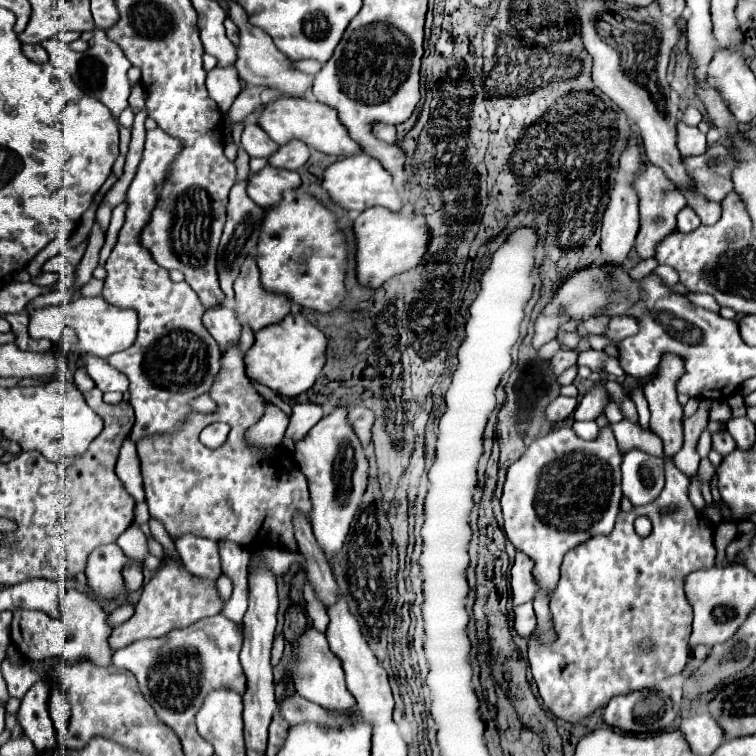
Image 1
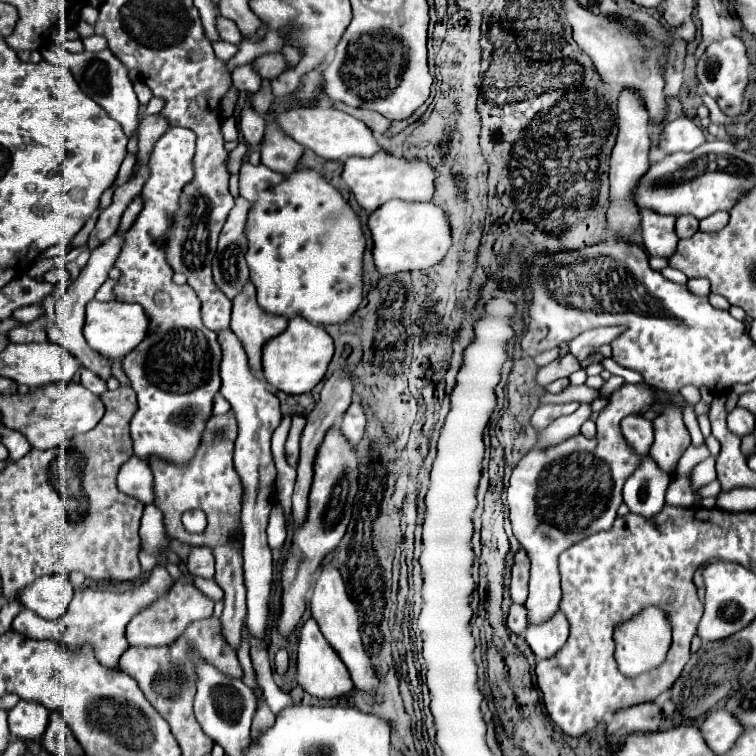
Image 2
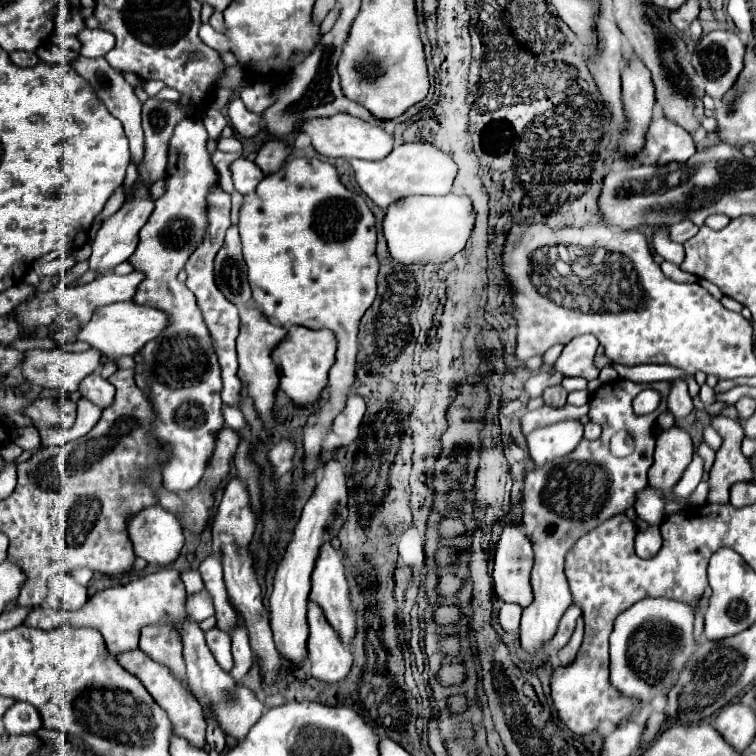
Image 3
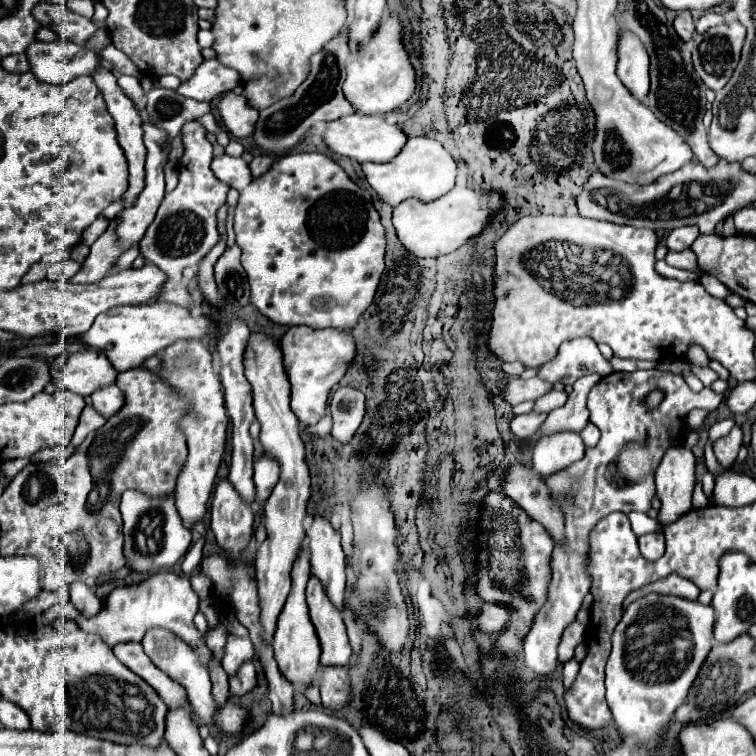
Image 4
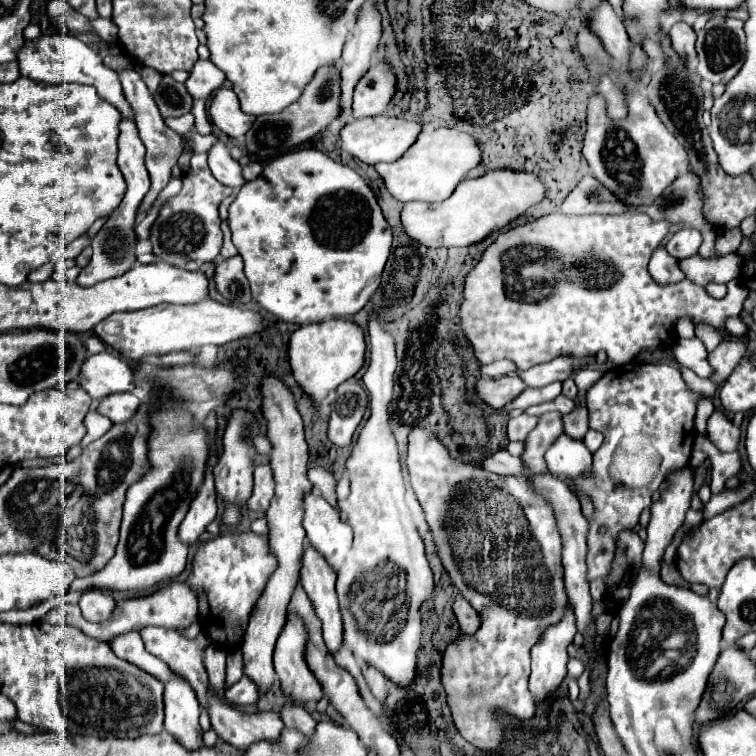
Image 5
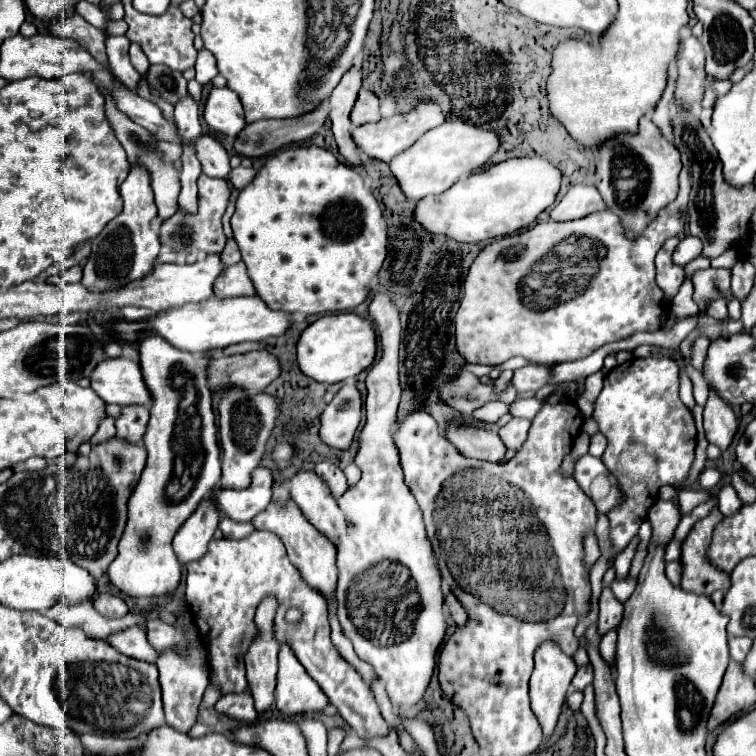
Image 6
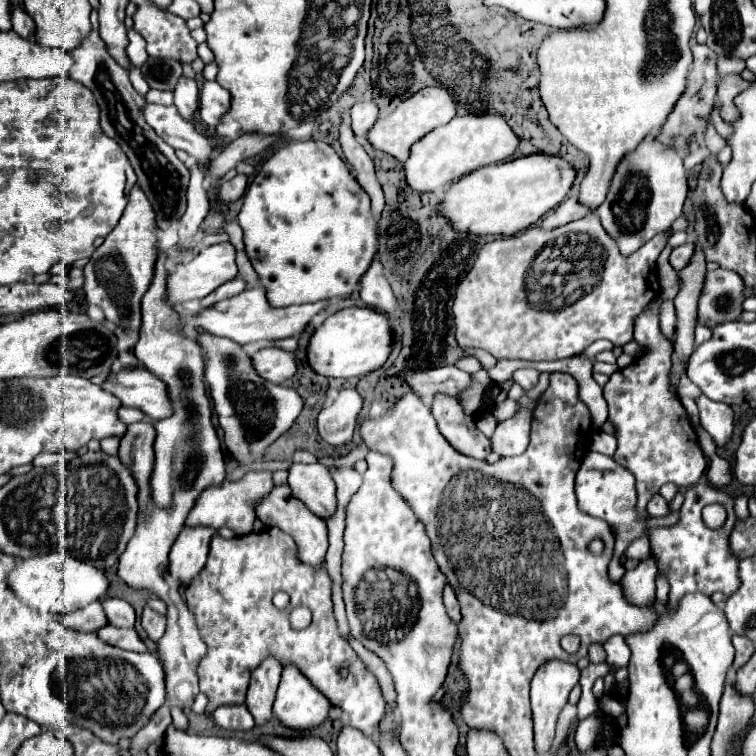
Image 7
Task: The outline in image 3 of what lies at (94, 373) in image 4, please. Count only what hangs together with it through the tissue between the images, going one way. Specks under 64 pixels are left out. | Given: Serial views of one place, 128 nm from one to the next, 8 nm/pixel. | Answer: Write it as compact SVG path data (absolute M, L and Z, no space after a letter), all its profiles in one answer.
M54 348L54 350L28 350L26 358L20 366L24 378L30 384L38 384L45 389L62 390L62 392L78 392L80 382L90 376L92 372L98 372L98 368L102 368L102 354L96 352L94 348L84 350L84 352L68 352L62 348Z

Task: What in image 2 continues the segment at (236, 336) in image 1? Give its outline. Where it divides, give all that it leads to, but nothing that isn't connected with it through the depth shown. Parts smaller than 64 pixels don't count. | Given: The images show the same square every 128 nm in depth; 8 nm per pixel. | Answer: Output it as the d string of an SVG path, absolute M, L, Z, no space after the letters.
M232 330L218 332L218 340L222 344L222 364L220 364L220 378L222 378L222 396L232 404L238 422L238 438L234 450L234 468L242 480L244 496L242 496L242 542L244 542L244 582L246 582L246 602L248 602L248 616L246 626L252 636L266 638L268 630L268 600L270 600L270 586L272 586L272 552L266 542L266 526L268 516L274 506L274 482L276 482L276 466L272 462L270 452L270 438L276 426L280 424L280 404L278 398L266 388L264 380L258 380L244 356L244 348Z

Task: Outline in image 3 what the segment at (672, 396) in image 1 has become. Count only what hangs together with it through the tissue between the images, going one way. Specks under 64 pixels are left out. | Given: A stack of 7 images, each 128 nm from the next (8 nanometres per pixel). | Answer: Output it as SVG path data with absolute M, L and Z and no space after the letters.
M672 426L670 430L660 432L656 438L654 464L648 470L650 486L660 488L664 492L672 490L692 462L692 456L694 446L682 426Z

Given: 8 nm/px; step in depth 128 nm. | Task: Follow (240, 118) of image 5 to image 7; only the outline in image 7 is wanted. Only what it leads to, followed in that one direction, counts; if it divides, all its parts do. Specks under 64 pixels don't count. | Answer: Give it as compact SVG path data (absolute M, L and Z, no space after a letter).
M204 82L200 90L200 118L208 126L216 126L222 114L230 108L230 94L218 82Z

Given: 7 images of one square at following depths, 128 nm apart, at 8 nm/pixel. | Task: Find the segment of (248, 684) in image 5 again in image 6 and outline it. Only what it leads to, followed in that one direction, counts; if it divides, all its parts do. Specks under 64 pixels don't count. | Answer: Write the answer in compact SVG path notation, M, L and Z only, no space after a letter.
M242 692L242 694L226 694L222 696L214 708L220 712L220 714L226 714L238 722L256 722L258 714L254 710L254 700L250 696L250 692Z

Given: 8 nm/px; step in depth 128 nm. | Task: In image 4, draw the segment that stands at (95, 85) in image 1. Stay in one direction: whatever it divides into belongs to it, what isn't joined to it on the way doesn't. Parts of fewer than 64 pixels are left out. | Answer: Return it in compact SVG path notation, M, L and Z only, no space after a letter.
M100 68L100 72L94 76L94 82L96 86L100 88L100 92L104 94L104 100L108 104L108 112L112 114L114 122L116 122L116 132L118 132L118 142L120 142L120 148L124 150L124 156L128 160L128 172L130 172L130 188L126 190L124 198L122 198L122 208L130 208L138 194L142 192L144 188L144 160L146 160L146 148L144 148L144 140L142 140L142 118L136 110L136 106L132 104L132 100L120 90L120 86L116 84L116 76L112 72L108 72L106 68Z

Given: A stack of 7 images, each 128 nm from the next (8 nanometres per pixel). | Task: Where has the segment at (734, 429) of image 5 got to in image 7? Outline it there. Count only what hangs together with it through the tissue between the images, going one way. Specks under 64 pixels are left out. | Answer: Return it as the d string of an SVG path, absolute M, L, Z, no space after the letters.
M706 396L696 398L696 406L700 410L700 422L702 428L712 436L716 446L724 446L734 430L734 412L724 402L708 400Z

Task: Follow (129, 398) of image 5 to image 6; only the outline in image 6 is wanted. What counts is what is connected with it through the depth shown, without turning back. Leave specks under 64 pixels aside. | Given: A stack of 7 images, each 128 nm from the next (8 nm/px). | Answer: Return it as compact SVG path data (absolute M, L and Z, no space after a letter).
M124 406L122 416L116 420L116 430L122 440L130 440L130 444L142 444L146 426L148 426L150 410L142 406Z

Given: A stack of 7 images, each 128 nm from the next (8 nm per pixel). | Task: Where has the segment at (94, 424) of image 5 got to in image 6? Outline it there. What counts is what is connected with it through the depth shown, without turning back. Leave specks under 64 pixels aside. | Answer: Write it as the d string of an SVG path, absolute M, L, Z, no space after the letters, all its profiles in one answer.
M106 418L106 420L102 420L102 424L100 424L100 428L98 428L98 432L92 436L92 444L100 444L100 442L104 442L104 440L110 440L112 436L116 436L116 428L114 428L114 418Z

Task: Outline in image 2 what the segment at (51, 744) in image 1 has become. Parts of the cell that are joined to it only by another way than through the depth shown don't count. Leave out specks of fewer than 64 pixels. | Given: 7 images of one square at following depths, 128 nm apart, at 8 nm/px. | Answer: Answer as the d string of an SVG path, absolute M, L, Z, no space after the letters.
M20 700L8 712L10 734L16 738L26 738L26 740L40 738L48 726L48 718L50 718L50 712L42 704Z

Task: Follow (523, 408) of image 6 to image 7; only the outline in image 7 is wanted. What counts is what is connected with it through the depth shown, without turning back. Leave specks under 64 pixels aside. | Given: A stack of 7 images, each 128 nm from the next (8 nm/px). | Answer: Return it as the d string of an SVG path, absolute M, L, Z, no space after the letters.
M504 400L504 402L500 402L500 404L496 404L496 406L494 406L492 416L494 416L498 422L502 422L502 420L506 420L506 418L514 416L514 414L516 414L516 410L518 410L518 404L516 404L514 400Z

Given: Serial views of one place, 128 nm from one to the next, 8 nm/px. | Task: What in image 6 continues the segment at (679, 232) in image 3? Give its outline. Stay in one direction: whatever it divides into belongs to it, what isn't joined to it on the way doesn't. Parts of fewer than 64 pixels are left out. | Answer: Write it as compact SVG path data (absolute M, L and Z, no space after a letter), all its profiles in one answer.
M684 236L682 242L676 246L676 250L674 250L674 254L672 254L672 260L674 260L674 264L678 264L678 266L686 266L690 260L698 258L700 252L702 252L700 240L694 238L694 236Z

